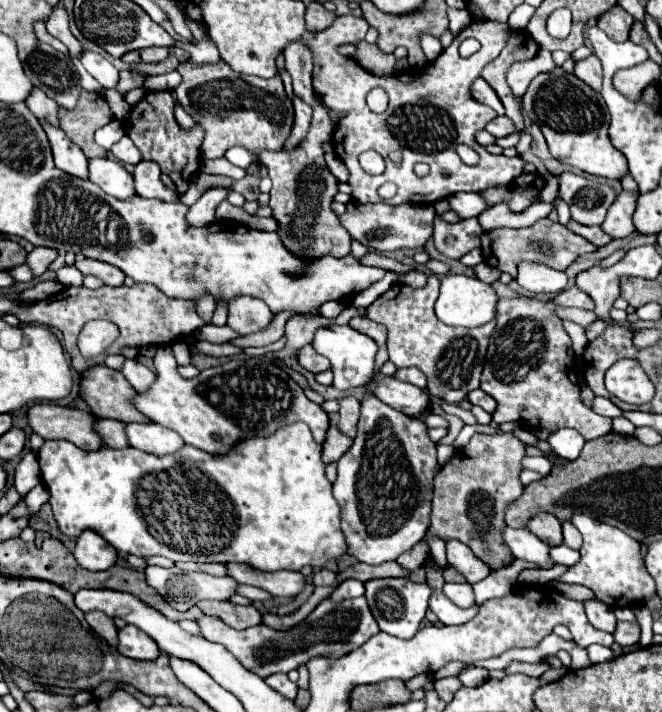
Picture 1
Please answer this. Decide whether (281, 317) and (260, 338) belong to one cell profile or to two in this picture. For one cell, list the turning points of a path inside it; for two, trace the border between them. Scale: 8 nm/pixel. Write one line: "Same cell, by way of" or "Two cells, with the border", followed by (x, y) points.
Same cell, by way of (271, 330)

